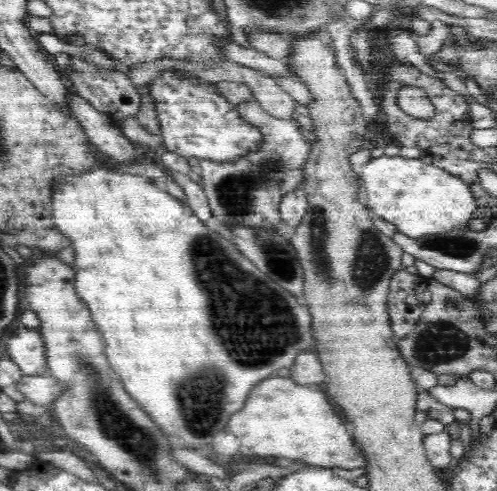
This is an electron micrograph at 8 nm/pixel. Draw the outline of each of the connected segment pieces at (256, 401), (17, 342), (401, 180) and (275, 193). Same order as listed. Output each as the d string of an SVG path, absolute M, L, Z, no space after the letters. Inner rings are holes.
M271 376L259 381L259 384L250 390L248 402L244 404L244 408L232 414L228 430L240 441L239 453L243 456L284 456L284 458L302 460L314 466L329 469L337 466L346 470L364 467L367 462L364 453L360 453L355 438L348 434L346 424L332 409L326 394L320 390L312 390L310 386L296 386L290 378Z
M21 326L6 342L6 355L28 376L47 374L47 346L38 328Z
M380 156L359 167L358 176L370 214L391 222L408 237L428 237L465 228L468 221L474 220L473 213L478 208L474 194L462 179L433 165L427 166L420 158Z
M252 96L237 106L240 117L260 129L265 140L258 151L236 162L218 163L200 161L203 189L209 201L212 216L230 227L264 227L274 229L279 222L280 202L289 192L298 190L302 179L302 164L308 160L310 143L304 140L301 126L294 120L270 116Z

